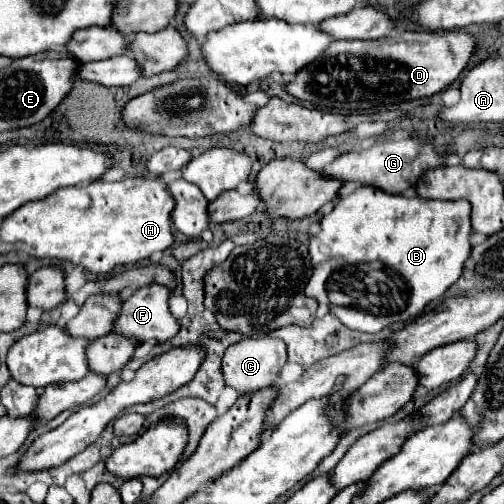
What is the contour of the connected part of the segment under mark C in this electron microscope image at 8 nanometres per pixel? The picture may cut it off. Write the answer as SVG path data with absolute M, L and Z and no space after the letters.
M272 336L242 338L240 342L232 344L226 350L222 360L222 372L228 386L236 388L240 394L246 394L274 384L284 364L286 364L286 344L280 338L272 338Z

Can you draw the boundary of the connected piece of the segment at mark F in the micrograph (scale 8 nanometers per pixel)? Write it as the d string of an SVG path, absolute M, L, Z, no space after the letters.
M150 284L150 286L140 288L138 292L134 292L132 296L128 296L124 300L120 318L116 320L116 326L112 328L112 332L120 332L120 334L136 338L140 342L146 342L150 338L164 342L164 340L172 338L180 330L180 322L172 316L170 308L168 308L168 298L170 298L170 290L162 284Z

